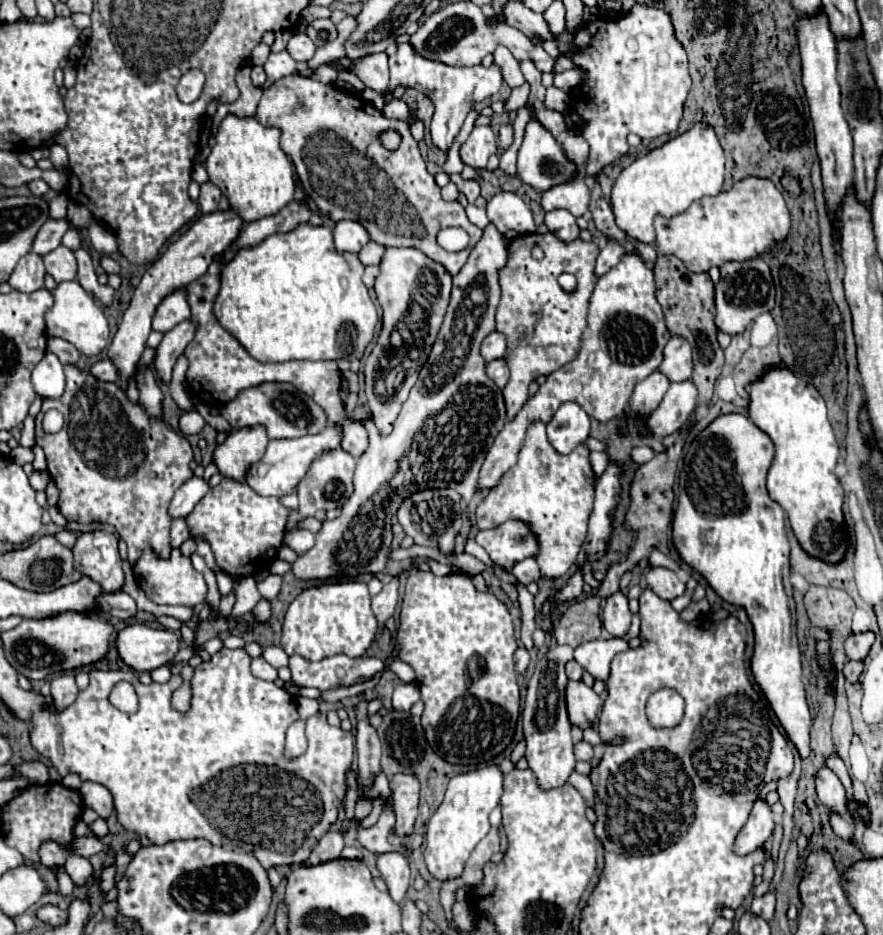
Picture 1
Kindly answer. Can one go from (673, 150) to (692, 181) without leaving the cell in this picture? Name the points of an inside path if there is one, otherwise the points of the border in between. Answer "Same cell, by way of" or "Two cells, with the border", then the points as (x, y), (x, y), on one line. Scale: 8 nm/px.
Same cell, by way of (690, 163)

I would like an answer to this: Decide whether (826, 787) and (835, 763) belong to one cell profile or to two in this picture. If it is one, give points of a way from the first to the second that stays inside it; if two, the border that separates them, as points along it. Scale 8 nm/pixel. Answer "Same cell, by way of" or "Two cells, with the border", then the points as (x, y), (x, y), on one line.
Two cells, with the border (826, 767), (829, 767), (841, 779), (843, 786), (846, 788), (846, 793), (848, 793), (849, 796)

